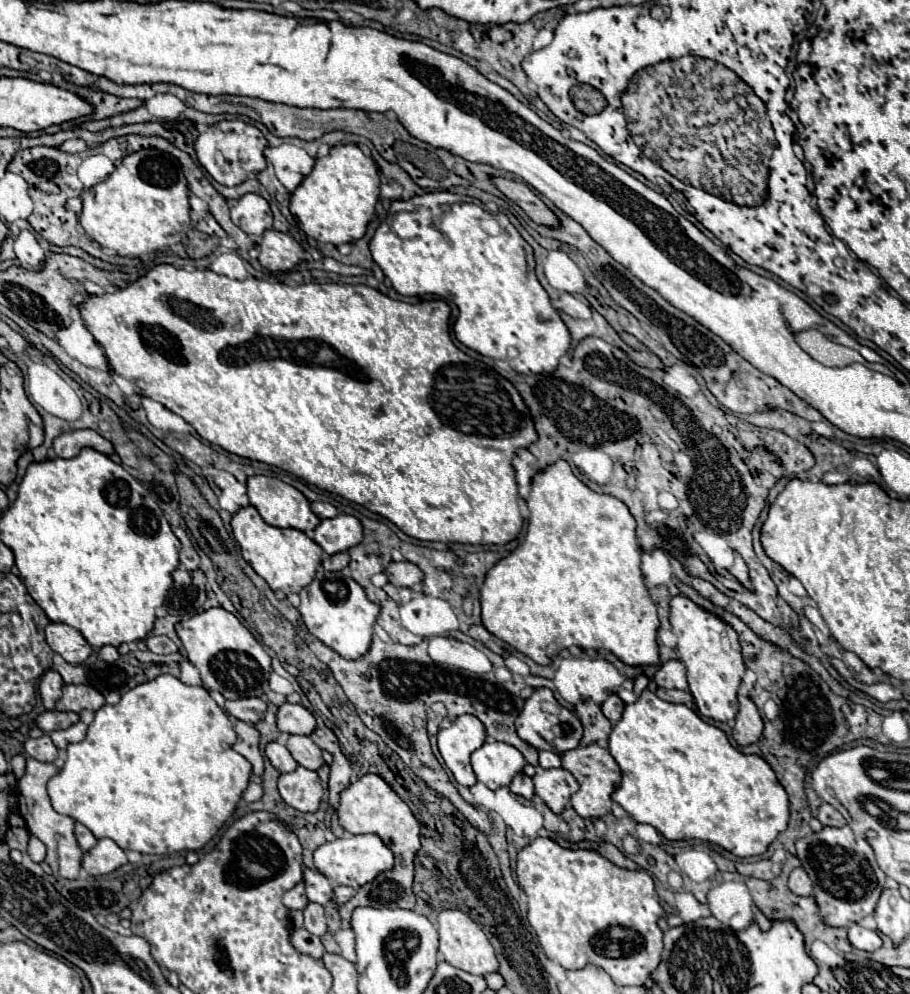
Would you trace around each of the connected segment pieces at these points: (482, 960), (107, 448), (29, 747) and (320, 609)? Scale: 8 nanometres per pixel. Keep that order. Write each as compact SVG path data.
M442 910L438 914L438 934L440 934L440 956L460 968L460 970L466 970L470 974L478 974L478 976L486 976L486 974L492 974L498 970L498 960L496 960L496 954L494 954L494 948L488 940L488 936L482 932L482 928L464 912L460 910Z
M72 430L72 432L60 434L54 440L54 450L56 450L56 456L60 458L74 458L86 446L102 454L114 452L114 446L104 436L100 436L96 430Z
M44 734L40 738L28 738L24 742L24 750L28 756L36 758L38 762L54 762L58 756L58 748L50 742L50 736Z
M318 570L314 580L300 590L300 614L308 630L320 638L326 646L334 648L344 658L360 658L368 648L380 608L366 600L366 594L360 584L356 584L344 572Z

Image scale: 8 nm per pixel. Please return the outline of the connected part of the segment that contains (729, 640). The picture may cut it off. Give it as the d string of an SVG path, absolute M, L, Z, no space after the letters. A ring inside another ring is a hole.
M682 594L674 596L670 602L670 624L672 632L678 636L678 660L686 666L688 686L698 712L720 722L734 720L738 712L736 692L746 670L736 630Z

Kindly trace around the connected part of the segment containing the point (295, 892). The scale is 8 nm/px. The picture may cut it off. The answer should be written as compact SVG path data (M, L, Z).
M300 882L292 890L288 890L284 894L282 902L288 910L304 910L306 904L308 904L308 898L306 898L306 892L304 892L304 882Z

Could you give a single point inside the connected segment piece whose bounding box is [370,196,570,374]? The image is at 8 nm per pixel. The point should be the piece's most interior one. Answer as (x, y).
(505, 313)

